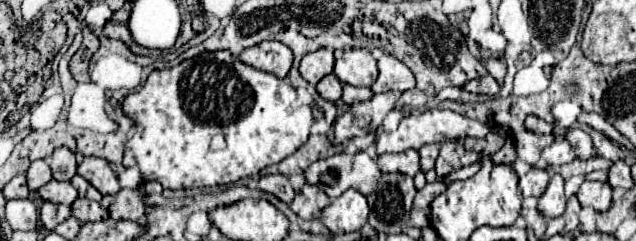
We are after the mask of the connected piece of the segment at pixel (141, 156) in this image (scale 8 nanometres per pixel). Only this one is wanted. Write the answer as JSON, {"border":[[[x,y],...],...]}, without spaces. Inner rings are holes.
{"border":[[[227,50],[199,54],[171,70],[153,70],[143,88],[125,98],[123,110],[139,128],[139,136],[133,136],[125,146],[123,166],[137,166],[143,180],[159,180],[167,190],[213,188],[233,184],[245,176],[257,176],[263,168],[301,148],[313,126],[311,108],[299,104],[291,84],[239,62]]]}

